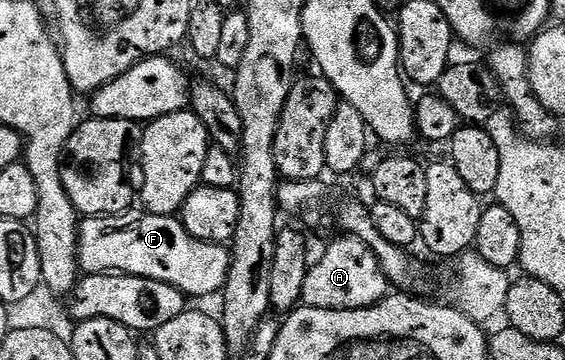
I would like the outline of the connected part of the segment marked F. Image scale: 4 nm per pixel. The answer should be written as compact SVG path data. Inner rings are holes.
M146 212L87 216L79 223L79 269L88 274L132 274L161 280L185 296L205 297L222 291L229 276L231 252L226 245L197 240L178 217Z

